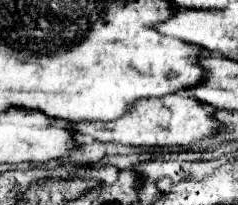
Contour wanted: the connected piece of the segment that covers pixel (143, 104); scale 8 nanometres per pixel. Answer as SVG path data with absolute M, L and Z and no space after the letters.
M173 92L157 98L141 98L133 102L133 106L119 118L103 122L103 120L83 120L83 122L67 122L67 126L81 134L81 136L91 136L99 142L115 142L115 144L129 144L129 146L183 146L191 144L195 140L211 138L219 122L211 116L213 110L203 108L197 100L193 100L187 94Z

